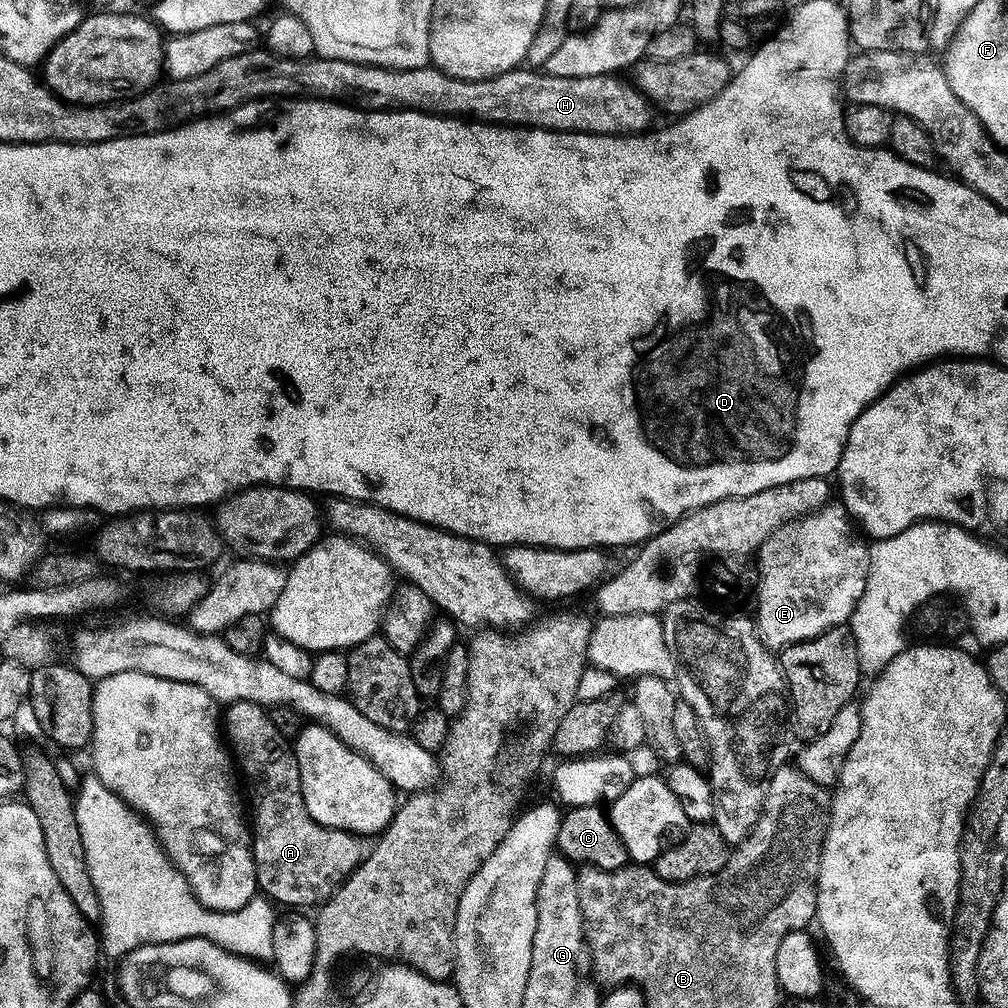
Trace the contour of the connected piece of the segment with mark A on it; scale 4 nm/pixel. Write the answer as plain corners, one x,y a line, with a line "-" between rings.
256,703
229,705
224,714
224,732
231,746
235,763
239,771
240,768
244,771
244,780
248,783
249,794
252,795
250,832
259,891
277,905
285,904
288,910
308,910
304,908
314,907
315,909
317,906
323,906
364,863
365,841
350,832
336,832
332,828
314,822
310,810
306,810
302,774
298,770
295,747
279,733
267,709

